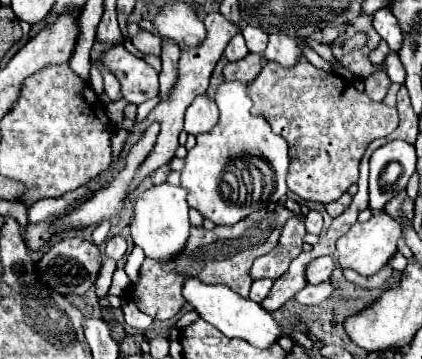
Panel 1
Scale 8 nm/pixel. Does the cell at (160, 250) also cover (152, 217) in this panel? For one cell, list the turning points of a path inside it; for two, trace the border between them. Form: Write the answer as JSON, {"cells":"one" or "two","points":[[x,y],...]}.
{"cells":"one","points":[[154,234]]}

